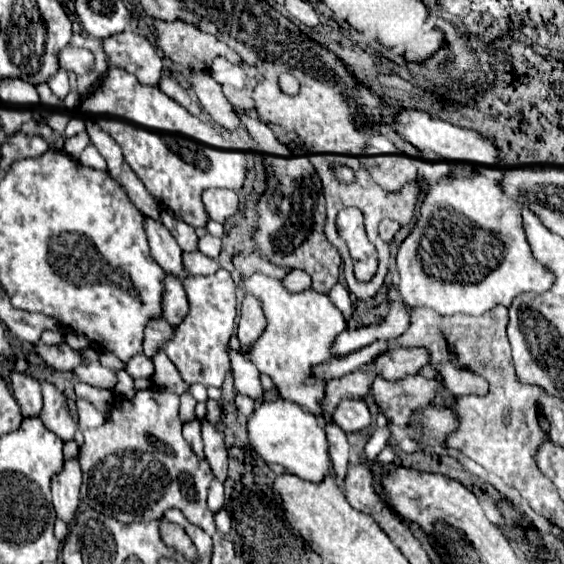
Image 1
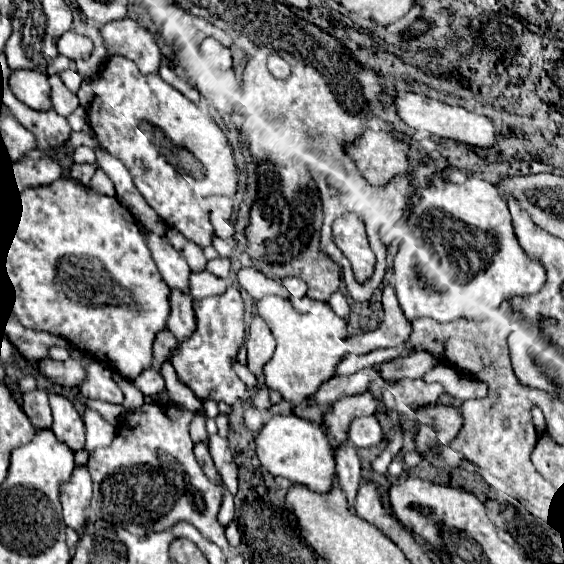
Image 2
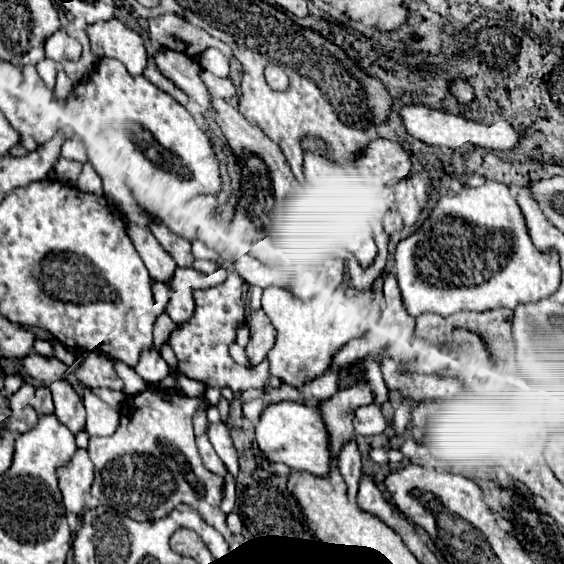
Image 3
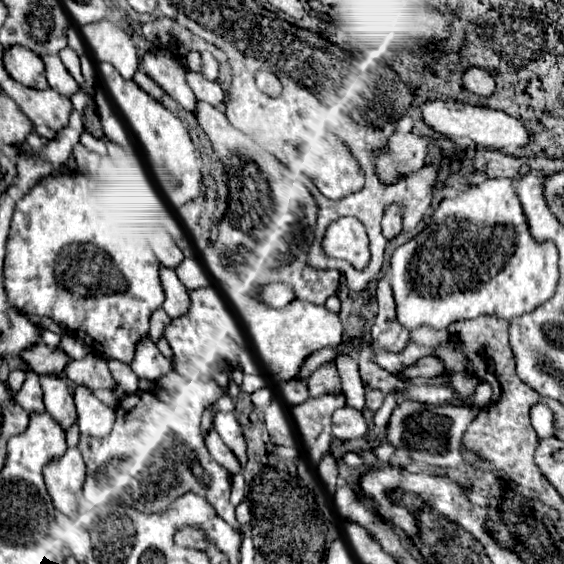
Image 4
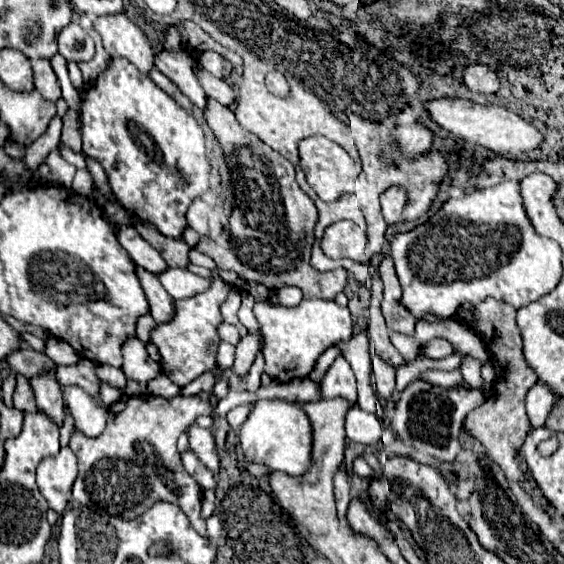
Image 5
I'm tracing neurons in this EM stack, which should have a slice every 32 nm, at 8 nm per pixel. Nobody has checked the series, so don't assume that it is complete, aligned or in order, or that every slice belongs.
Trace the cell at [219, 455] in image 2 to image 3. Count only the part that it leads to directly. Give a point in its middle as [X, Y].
[220, 436]

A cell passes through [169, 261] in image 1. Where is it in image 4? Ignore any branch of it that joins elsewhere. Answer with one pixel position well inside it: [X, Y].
[169, 254]

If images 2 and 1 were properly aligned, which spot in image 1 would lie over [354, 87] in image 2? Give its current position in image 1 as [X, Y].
[364, 105]

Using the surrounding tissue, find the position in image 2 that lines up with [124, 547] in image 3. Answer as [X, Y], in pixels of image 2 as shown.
[122, 558]

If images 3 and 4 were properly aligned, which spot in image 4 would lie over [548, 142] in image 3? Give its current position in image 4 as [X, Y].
[551, 139]

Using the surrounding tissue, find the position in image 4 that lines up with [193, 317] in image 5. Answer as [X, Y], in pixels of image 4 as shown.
[203, 307]

